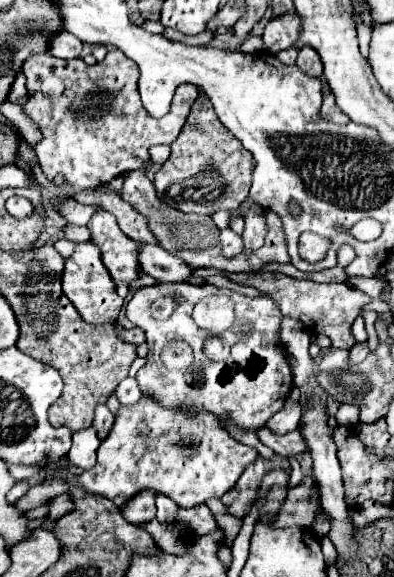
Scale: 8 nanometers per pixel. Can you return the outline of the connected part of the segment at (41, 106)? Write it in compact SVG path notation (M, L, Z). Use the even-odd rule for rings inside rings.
M118 48L94 66L86 66L82 58L62 60L48 52L34 54L22 66L28 78L30 98L24 112L40 126L44 140L36 144L36 156L46 178L64 172L74 188L98 188L112 178L140 170L150 158L148 148L154 144L172 144L186 122L190 106L198 98L194 84L176 88L172 108L162 118L152 118L138 94L138 64Z

